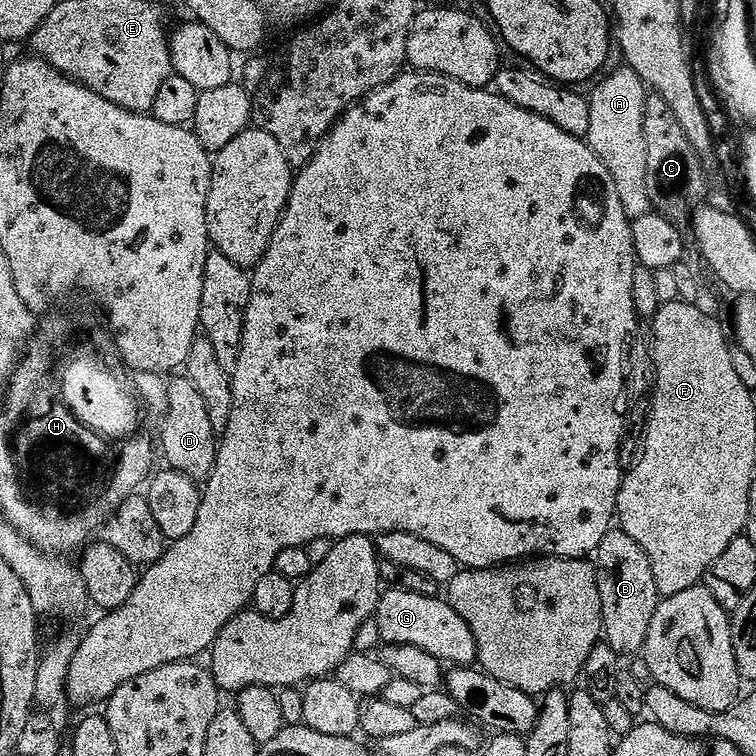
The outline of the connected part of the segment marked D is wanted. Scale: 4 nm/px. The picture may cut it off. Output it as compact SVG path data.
M187 378L172 380L168 386L168 411L163 413L164 429L158 435L162 456L168 459L167 467L174 472L182 472L197 482L207 481L216 465L218 434L210 426L210 410L198 392L198 386Z

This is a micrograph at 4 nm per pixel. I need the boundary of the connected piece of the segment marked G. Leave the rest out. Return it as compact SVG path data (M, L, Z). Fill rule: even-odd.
M392 588L388 592L387 589L381 595L374 619L385 645L418 646L418 650L426 650L426 654L448 666L472 666L477 663L474 634L448 605L447 599L424 596L418 590L407 592L404 588Z

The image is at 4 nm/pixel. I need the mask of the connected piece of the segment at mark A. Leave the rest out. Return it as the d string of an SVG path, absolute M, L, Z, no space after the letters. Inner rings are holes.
M623 66L608 75L612 76L605 75L599 81L601 84L590 92L590 130L586 142L607 166L613 191L618 194L628 218L633 220L653 211L646 177L648 140L645 137L645 114L649 93L644 81L632 68Z

